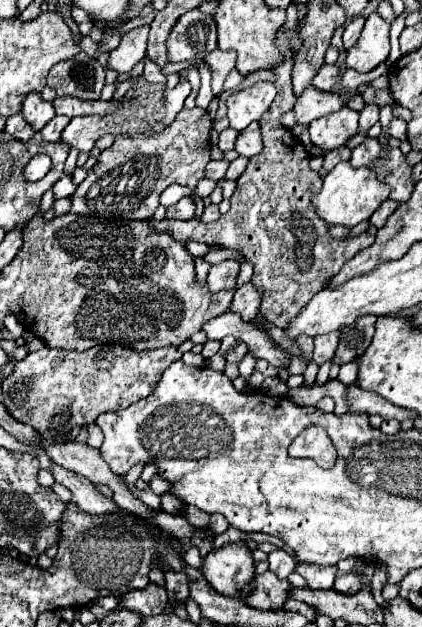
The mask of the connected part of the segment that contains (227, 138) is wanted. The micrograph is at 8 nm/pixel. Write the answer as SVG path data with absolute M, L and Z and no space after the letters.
M226 128L224 132L220 132L220 138L218 138L218 148L220 148L222 152L232 150L232 148L234 148L234 144L236 144L236 136L238 136L238 132L236 132L234 128Z

